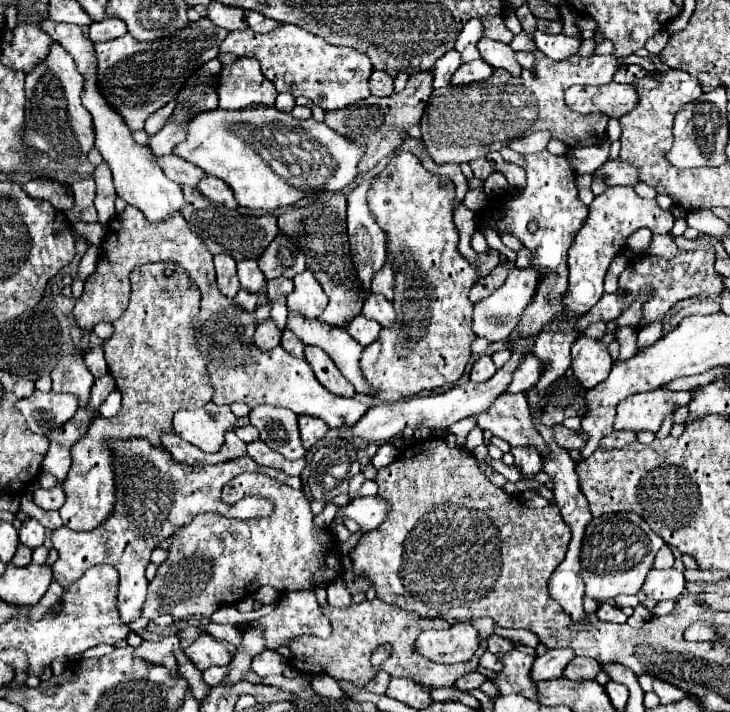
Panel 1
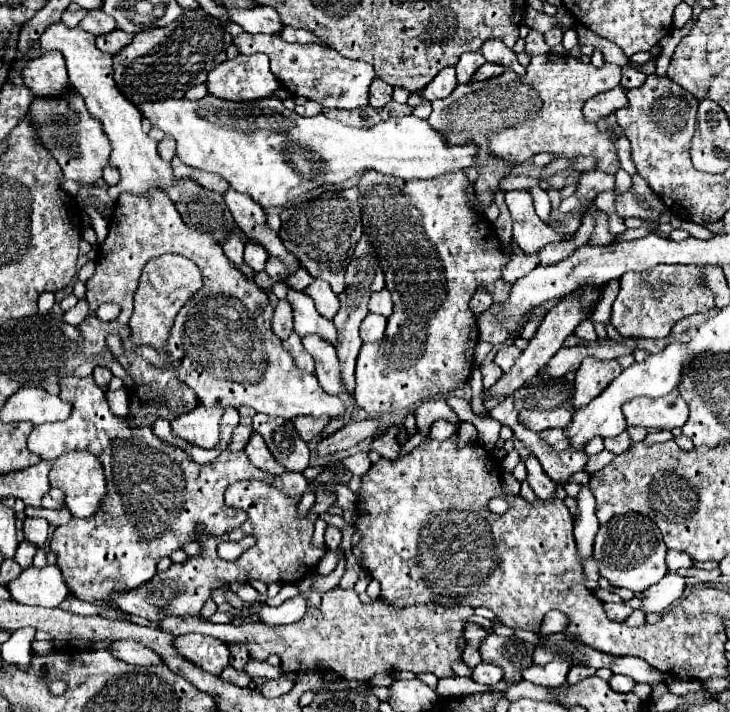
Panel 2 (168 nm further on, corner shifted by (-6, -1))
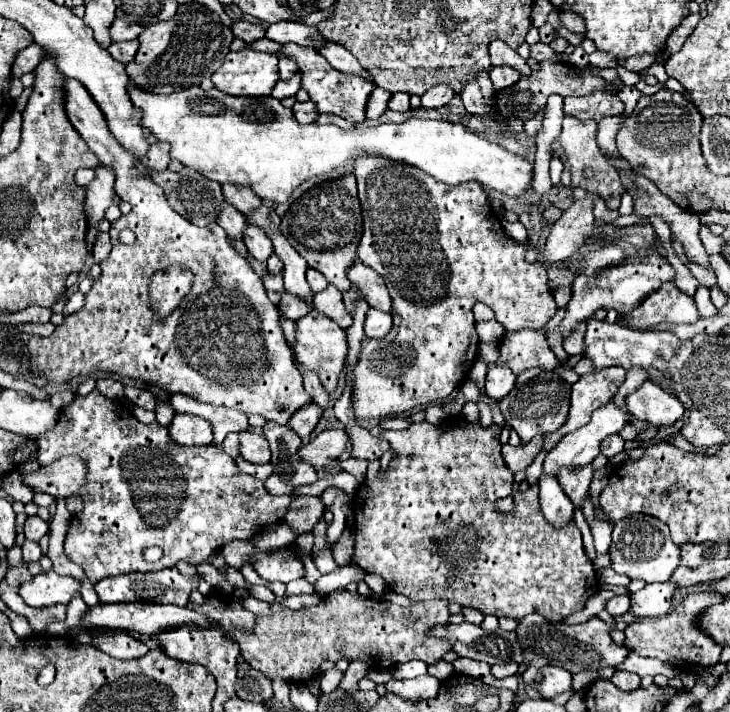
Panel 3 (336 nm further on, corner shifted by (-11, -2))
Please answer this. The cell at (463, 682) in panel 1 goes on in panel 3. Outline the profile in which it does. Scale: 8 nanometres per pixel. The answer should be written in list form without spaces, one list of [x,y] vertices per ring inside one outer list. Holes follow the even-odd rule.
[[[507,661],[507,663],[501,663],[501,665],[493,665],[493,667],[491,667],[491,673],[493,673],[497,679],[503,679],[503,677],[515,675],[515,673],[517,673],[517,667],[519,667],[519,665]]]

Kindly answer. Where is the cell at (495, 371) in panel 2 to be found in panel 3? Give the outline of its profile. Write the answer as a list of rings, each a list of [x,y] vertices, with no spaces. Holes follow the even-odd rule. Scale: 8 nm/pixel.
[[[491,365],[487,371],[487,381],[485,381],[485,393],[499,401],[503,399],[511,389],[515,387],[515,375],[509,367],[499,367],[499,365]]]

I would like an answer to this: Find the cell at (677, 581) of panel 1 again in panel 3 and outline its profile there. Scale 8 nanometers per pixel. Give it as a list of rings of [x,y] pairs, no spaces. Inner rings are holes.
[[[647,583],[641,591],[631,595],[631,613],[635,617],[663,617],[671,607],[675,585],[667,583]]]

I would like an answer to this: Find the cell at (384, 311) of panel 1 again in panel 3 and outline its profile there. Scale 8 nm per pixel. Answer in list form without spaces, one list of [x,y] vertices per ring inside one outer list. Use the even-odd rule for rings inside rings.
[[[355,259],[353,265],[347,269],[347,277],[359,289],[359,293],[371,307],[375,307],[379,311],[387,311],[387,313],[391,311],[391,297],[387,293],[385,281],[379,273],[375,273],[371,267],[367,267],[359,259]]]

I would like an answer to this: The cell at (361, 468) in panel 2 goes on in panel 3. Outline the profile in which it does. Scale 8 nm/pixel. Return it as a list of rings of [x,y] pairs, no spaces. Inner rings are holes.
[[[349,457],[349,459],[341,459],[339,461],[339,467],[343,469],[343,471],[347,471],[347,473],[351,473],[351,475],[355,475],[355,479],[359,481],[359,483],[363,483],[365,481],[365,471],[367,471],[367,461],[363,461],[363,459],[353,459],[353,457]]]

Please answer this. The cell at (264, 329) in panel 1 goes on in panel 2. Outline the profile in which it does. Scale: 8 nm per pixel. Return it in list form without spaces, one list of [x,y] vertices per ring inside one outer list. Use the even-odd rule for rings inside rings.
[[[280,300],[276,310],[274,310],[272,332],[280,340],[286,340],[286,336],[290,336],[290,332],[292,332],[292,308],[290,308],[290,304],[286,300]]]

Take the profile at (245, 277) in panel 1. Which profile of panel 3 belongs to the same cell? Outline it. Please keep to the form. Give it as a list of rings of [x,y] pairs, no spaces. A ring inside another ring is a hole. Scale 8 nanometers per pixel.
[[[245,223],[243,229],[243,243],[247,245],[247,251],[257,259],[257,261],[267,261],[273,255],[273,245],[271,239],[259,229],[257,225]]]

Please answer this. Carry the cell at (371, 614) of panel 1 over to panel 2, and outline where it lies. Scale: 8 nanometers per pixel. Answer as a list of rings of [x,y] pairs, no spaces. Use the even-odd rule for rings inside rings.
[[[334,588],[322,596],[320,610],[308,610],[306,616],[294,624],[286,626],[264,626],[262,622],[246,622],[242,626],[234,624],[212,624],[202,618],[192,616],[166,616],[160,620],[160,628],[164,632],[170,632],[174,636],[180,634],[206,634],[214,636],[228,646],[234,644],[246,644],[250,658],[254,660],[266,660],[268,654],[278,654],[282,658],[282,670],[286,672],[316,672],[320,670],[332,670],[342,680],[348,682],[370,682],[374,674],[378,672],[396,672],[396,670],[410,670],[414,674],[430,672],[438,678],[456,678],[452,664],[462,660],[464,650],[464,626],[468,624],[468,618],[472,616],[470,606],[456,606],[456,608],[444,608],[440,604],[424,604],[424,606],[408,606],[408,608],[394,608],[382,600],[374,600],[370,604],[360,602],[358,594],[354,590],[340,590]]]

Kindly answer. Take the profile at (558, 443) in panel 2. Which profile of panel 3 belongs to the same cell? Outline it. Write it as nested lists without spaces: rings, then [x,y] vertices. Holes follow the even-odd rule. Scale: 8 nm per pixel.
[[[543,435],[533,437],[529,443],[519,445],[519,447],[511,447],[509,443],[503,445],[503,457],[505,457],[507,467],[513,473],[525,471],[531,465],[531,461],[535,459],[535,455],[541,451],[541,447],[543,447]]]

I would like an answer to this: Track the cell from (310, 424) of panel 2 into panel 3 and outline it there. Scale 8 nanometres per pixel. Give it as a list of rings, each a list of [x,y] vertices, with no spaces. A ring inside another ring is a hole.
[[[315,403],[305,405],[303,409],[299,409],[299,413],[293,413],[293,417],[291,417],[291,421],[289,421],[287,425],[289,425],[301,439],[305,439],[305,437],[309,437],[309,433],[315,429],[321,413],[323,413],[323,411],[321,411]]]

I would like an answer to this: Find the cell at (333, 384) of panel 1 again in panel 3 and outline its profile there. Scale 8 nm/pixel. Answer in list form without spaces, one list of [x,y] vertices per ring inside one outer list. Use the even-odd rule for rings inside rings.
[[[309,311],[295,325],[297,325],[297,335],[295,335],[295,345],[293,345],[295,361],[303,369],[309,369],[309,371],[317,373],[323,389],[327,393],[333,393],[335,387],[337,387],[339,373],[343,369],[343,363],[345,363],[345,355],[347,355],[347,335],[345,335],[345,331],[335,321],[331,321],[327,315],[319,313],[319,311],[317,313]]]

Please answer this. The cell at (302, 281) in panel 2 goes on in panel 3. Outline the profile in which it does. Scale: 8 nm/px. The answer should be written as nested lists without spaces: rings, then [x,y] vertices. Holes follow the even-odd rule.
[[[307,269],[307,283],[309,283],[309,287],[311,287],[313,293],[323,291],[329,285],[329,281],[323,277],[323,273],[319,273],[315,269]]]

